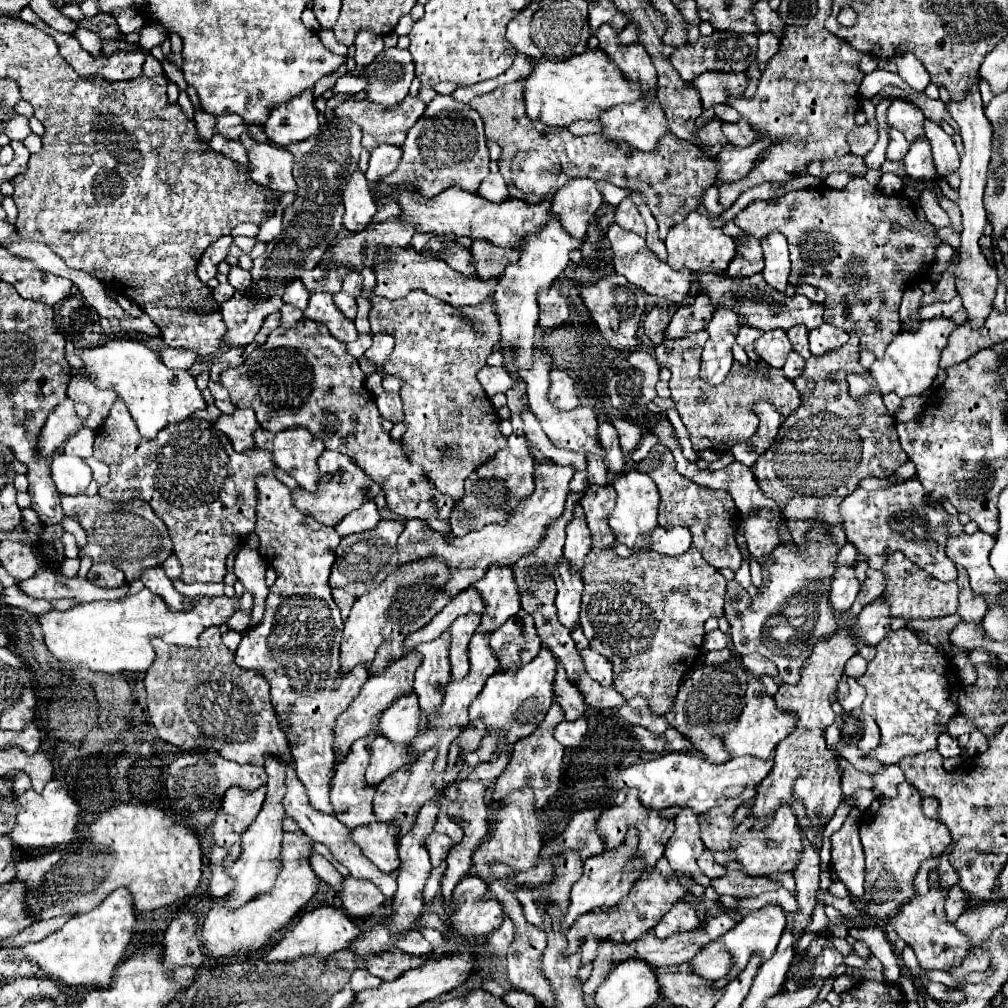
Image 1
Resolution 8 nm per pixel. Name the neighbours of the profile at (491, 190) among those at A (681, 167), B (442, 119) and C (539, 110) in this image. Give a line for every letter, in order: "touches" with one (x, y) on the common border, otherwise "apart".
A: touches (504, 182)
B: touches (480, 181)
C: apart

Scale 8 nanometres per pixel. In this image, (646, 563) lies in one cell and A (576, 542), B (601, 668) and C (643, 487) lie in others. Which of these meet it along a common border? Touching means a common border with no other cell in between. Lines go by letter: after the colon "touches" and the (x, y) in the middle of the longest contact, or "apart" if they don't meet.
A: touches (590, 534)
B: touches (608, 660)
C: touches (611, 512)

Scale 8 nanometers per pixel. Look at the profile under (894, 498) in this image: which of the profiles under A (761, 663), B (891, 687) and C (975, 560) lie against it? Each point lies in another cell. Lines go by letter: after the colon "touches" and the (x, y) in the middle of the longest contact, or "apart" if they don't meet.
A: apart
B: apart
C: touches (946, 549)

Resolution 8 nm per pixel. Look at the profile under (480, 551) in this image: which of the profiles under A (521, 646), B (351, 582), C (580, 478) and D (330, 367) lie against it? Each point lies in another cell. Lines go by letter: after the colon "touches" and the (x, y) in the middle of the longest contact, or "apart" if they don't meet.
A: apart
B: touches (397, 543)
C: touches (570, 481)
D: touches (428, 524)

